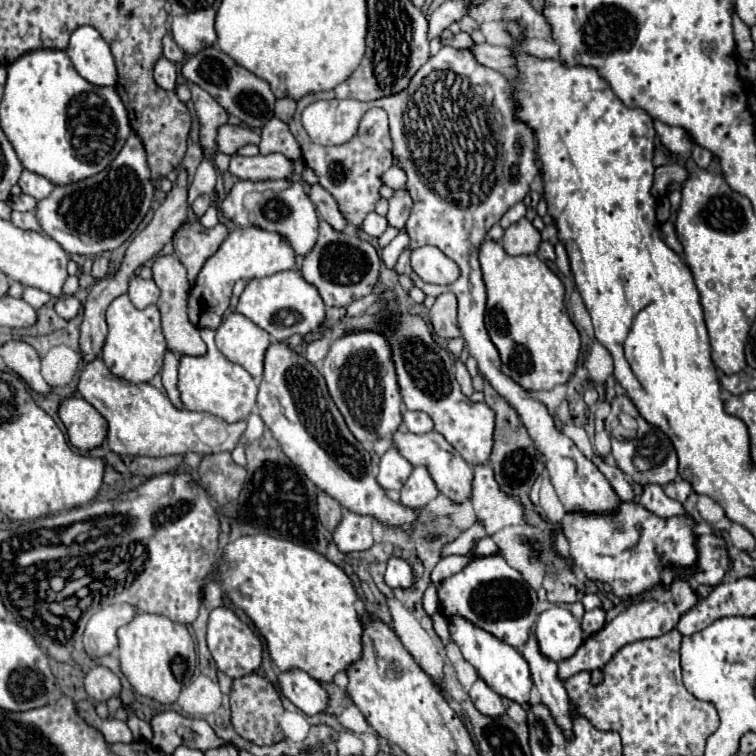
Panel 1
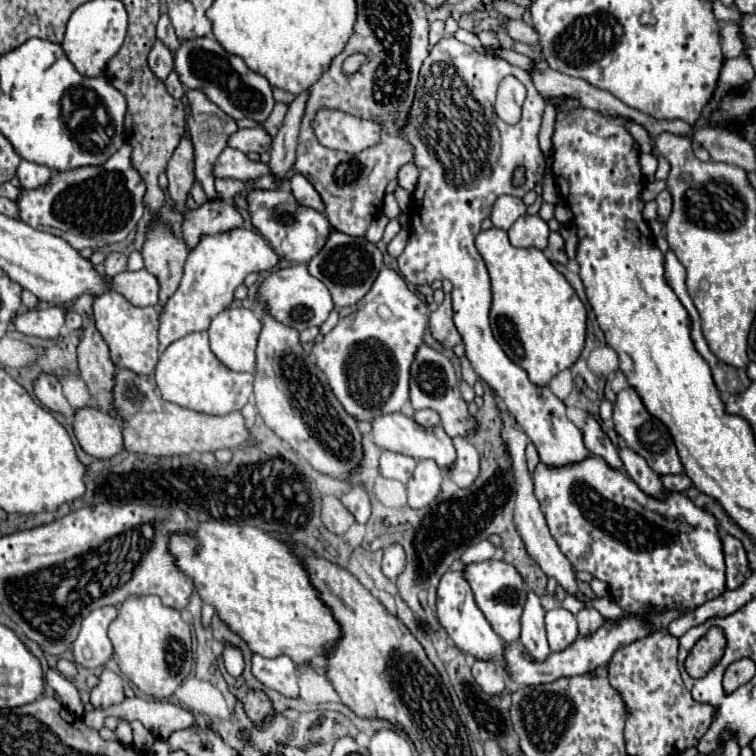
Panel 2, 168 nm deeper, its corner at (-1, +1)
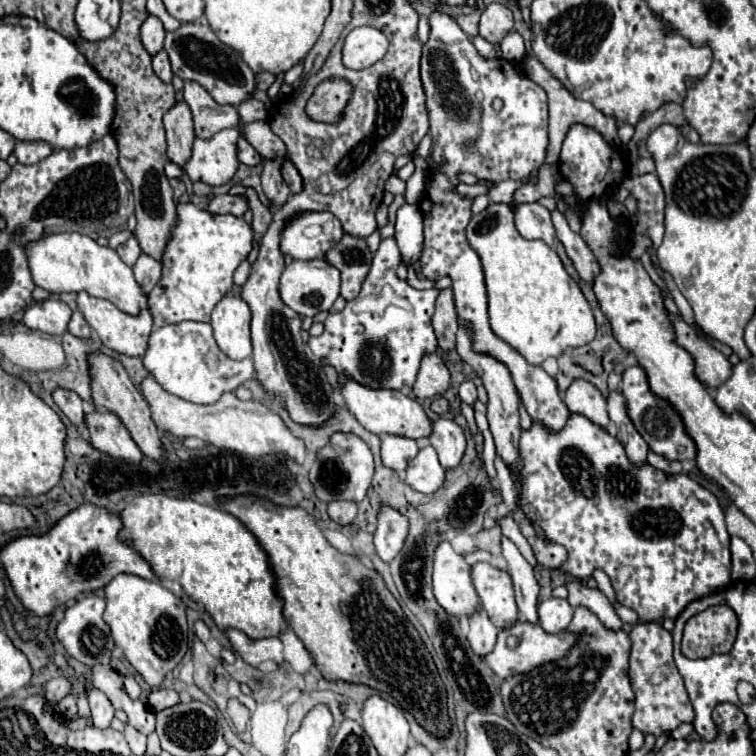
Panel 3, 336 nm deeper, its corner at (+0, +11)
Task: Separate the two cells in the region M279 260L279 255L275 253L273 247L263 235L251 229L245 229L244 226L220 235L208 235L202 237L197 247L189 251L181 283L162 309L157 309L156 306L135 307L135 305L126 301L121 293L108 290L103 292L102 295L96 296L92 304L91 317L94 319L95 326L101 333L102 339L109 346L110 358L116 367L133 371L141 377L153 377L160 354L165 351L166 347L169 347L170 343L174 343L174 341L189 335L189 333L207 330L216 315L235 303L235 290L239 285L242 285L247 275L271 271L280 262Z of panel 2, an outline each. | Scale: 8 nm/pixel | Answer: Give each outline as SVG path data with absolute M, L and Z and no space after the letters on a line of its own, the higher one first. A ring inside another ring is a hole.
M244 226L220 235L202 237L197 247L189 251L177 291L170 296L167 304L159 309L158 351L164 352L170 343L189 333L207 330L216 315L235 303L235 290L242 285L247 275L271 271L279 260L279 255L263 235L245 229Z
M105 291L96 296L91 317L102 339L109 346L110 358L118 368L128 369L141 377L153 377L160 359L158 351L158 315L156 306L135 307L121 293Z

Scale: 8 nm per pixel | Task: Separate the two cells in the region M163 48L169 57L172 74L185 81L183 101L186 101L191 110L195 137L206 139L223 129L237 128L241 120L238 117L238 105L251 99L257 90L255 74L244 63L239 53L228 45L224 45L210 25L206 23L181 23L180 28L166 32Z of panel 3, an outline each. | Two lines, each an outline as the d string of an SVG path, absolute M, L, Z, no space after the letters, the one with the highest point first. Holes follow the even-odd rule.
M181 23L180 28L166 32L164 47L171 63L172 74L185 82L196 81L220 104L238 107L255 93L255 74L236 50L224 45L206 23Z
M196 81L184 82L183 90L183 101L189 105L193 116L195 137L206 139L223 129L238 127L241 119L236 107L216 103Z

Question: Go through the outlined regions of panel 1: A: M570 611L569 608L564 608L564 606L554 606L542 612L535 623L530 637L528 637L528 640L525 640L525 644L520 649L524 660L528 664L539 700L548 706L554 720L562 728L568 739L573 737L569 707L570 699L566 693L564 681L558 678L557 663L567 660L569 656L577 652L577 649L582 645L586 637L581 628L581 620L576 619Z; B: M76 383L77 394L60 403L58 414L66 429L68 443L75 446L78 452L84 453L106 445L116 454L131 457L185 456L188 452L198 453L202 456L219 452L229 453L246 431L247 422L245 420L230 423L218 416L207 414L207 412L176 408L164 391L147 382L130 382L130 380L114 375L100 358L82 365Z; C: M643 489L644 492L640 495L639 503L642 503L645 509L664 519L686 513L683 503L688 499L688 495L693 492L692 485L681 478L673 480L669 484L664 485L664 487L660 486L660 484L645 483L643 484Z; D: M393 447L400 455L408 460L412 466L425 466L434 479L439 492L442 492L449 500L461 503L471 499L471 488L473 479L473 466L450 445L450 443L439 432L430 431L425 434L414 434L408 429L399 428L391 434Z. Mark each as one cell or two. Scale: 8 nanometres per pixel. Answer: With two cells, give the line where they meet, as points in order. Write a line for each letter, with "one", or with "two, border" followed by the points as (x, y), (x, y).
A: two, border (532, 631), (539, 649), (556, 663)
B: two, border (77, 394), (83, 397), (106, 421), (107, 433), (104, 441), (106, 444)
C: two, border (663, 487), (663, 491), (668, 496), (682, 503)
D: one

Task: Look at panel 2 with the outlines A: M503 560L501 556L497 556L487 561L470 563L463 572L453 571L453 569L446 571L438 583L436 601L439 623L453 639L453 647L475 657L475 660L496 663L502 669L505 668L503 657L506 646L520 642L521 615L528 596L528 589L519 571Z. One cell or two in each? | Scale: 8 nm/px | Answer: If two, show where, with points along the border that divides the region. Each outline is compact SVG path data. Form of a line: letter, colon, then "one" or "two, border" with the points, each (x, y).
A: two, border (463, 572), (463, 578), (470, 586), (474, 603), (490, 624), (492, 630), (506, 645)

